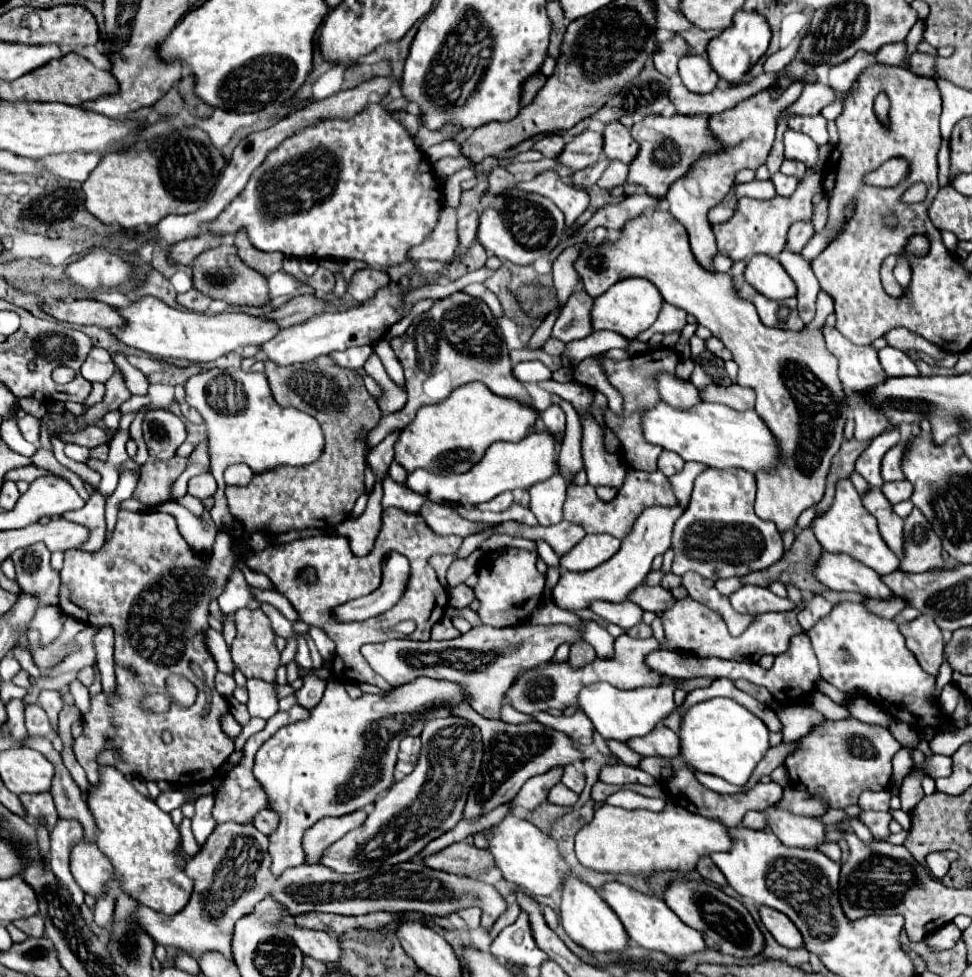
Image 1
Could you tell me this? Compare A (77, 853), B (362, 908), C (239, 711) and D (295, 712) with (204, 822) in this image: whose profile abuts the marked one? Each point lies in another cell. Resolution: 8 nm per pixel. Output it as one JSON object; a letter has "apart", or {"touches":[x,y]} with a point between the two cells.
{"A":"apart","B":{"touches":[209,836]},"C":"apart","D":{"touches":[212,809]}}

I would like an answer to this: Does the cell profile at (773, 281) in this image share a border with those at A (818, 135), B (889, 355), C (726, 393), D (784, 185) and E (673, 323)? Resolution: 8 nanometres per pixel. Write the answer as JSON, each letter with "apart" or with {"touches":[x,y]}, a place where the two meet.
{"A":"apart","B":"apart","C":"apart","D":"apart","E":"apart"}

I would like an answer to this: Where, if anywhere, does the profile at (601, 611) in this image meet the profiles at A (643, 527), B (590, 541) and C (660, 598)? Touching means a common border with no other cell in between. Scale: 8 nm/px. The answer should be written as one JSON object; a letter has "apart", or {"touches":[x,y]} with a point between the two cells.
{"A":{"touches":[606,600]},"B":"apart","C":{"touches":[636,604]}}

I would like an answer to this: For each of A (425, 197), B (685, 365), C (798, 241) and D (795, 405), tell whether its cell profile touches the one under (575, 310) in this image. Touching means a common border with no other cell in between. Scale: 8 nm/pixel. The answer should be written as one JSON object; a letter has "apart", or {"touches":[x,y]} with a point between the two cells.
{"A":"apart","B":"apart","C":"apart","D":{"touches":[588,294]}}

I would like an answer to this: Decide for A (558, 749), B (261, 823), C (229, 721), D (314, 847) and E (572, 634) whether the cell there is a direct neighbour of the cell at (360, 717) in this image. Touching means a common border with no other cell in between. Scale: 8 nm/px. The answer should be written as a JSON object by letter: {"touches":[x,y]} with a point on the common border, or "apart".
{"A":{"touches":[454,705]},"B":{"touches":[277,820]},"C":"apart","D":{"touches":[319,820]},"E":{"touches":[437,679]}}

